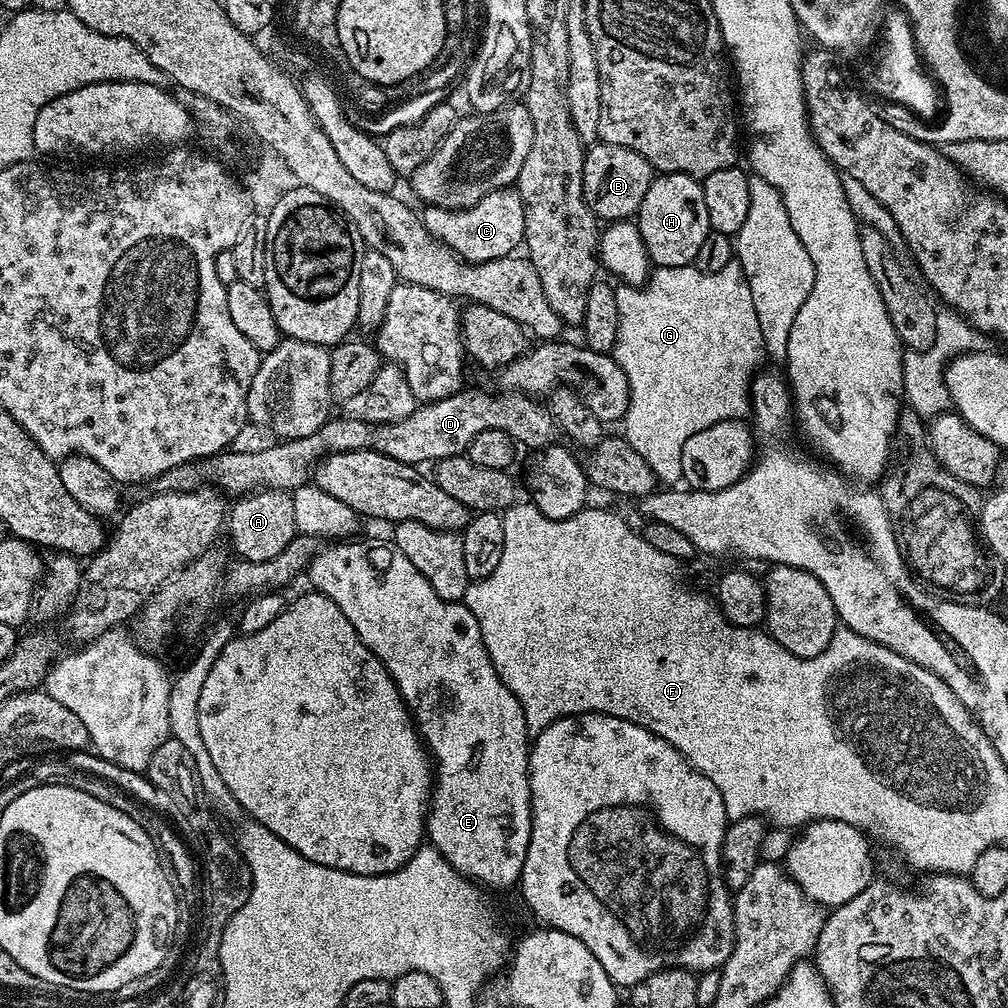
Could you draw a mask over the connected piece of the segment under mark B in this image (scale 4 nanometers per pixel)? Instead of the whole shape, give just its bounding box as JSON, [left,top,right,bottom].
[582,142,654,221]

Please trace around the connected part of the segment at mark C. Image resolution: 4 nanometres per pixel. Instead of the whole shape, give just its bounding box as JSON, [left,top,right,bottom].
[422,186,524,264]

